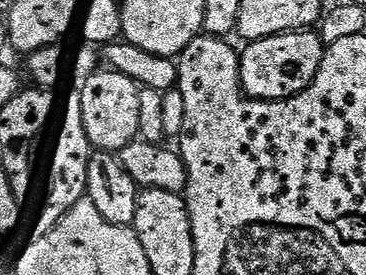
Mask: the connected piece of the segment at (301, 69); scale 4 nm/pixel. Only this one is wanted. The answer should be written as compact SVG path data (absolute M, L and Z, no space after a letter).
M298 31L295 33L280 33L278 37L262 37L249 43L246 49L243 49L241 56L241 80L246 92L259 101L287 101L291 97L298 97L300 93L304 93L306 89L310 89L313 82L317 80L325 62L327 60L327 45L321 42L321 37L317 31Z

